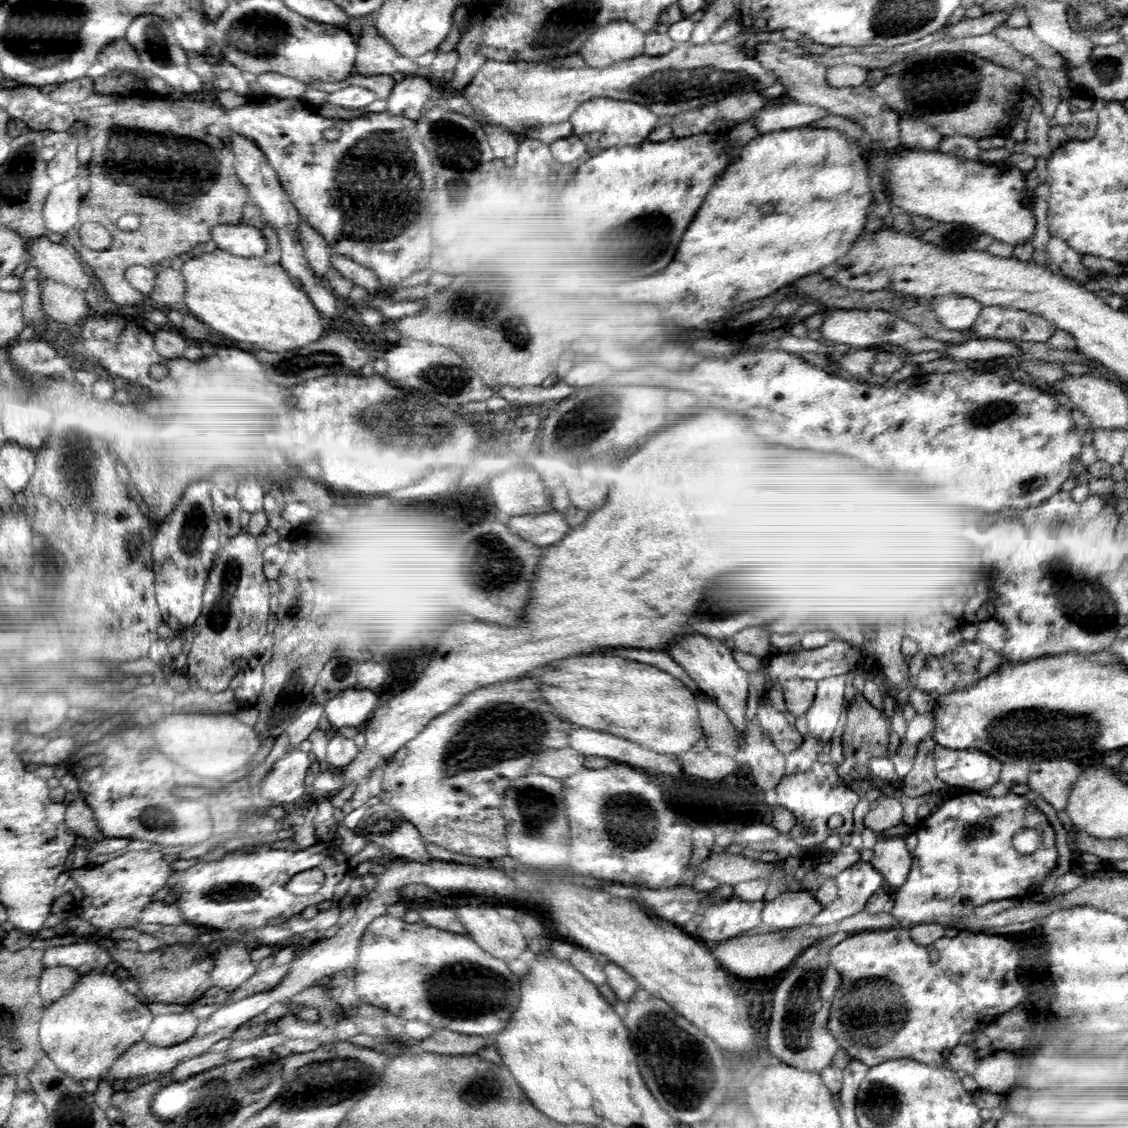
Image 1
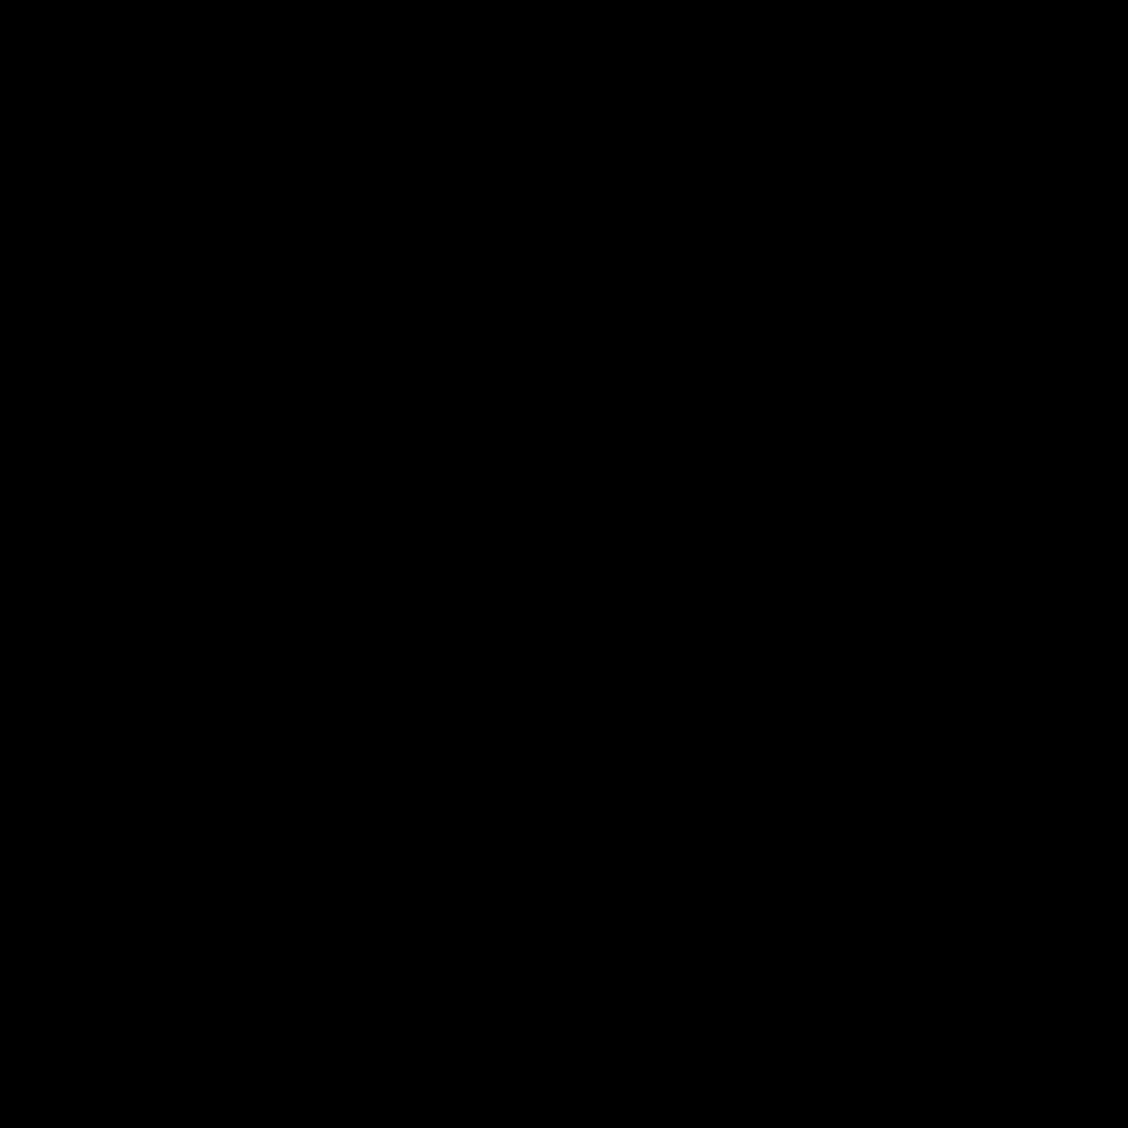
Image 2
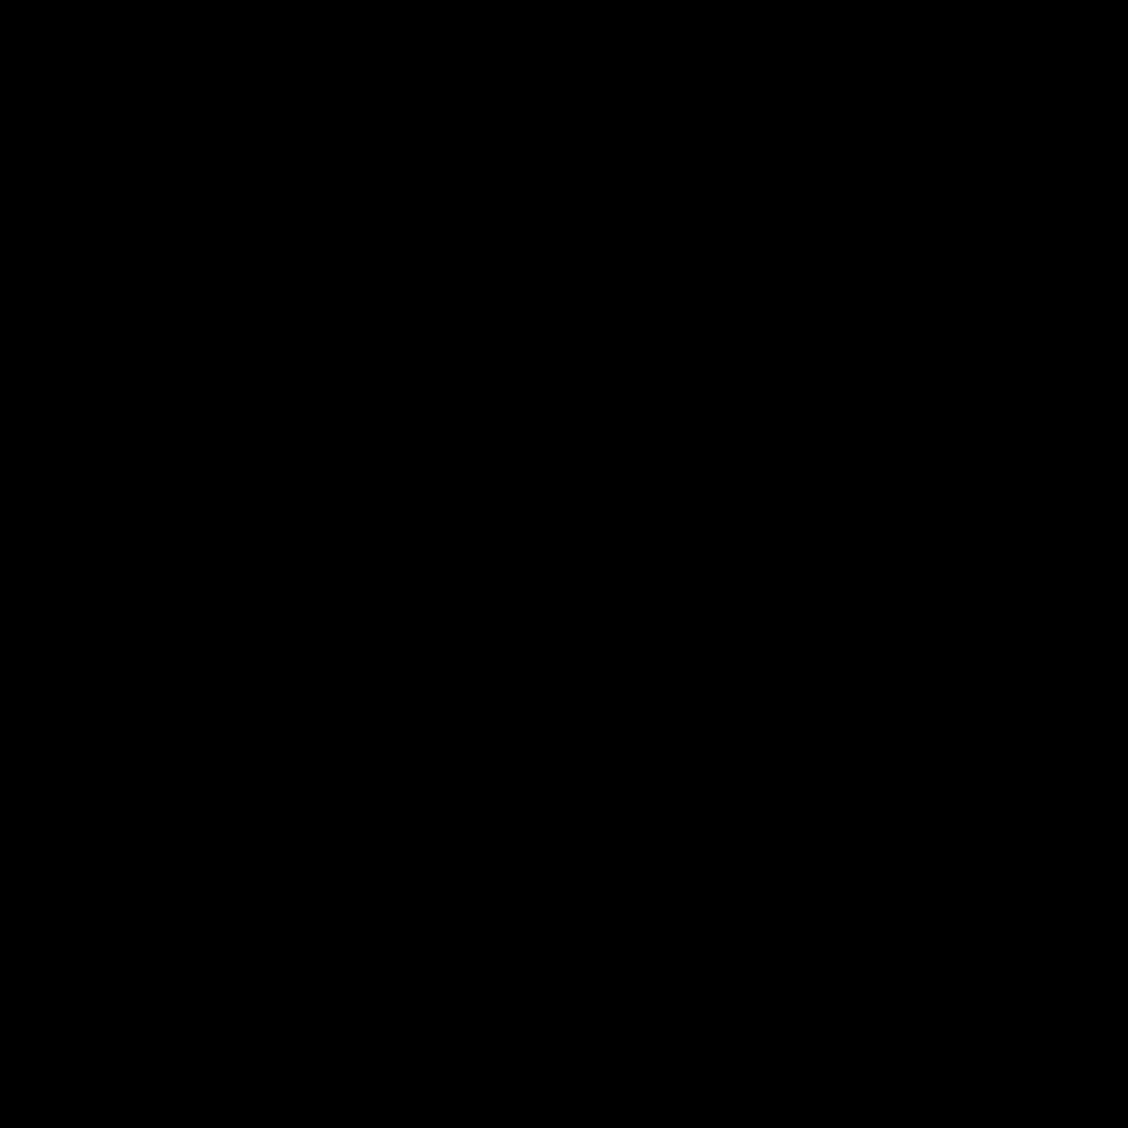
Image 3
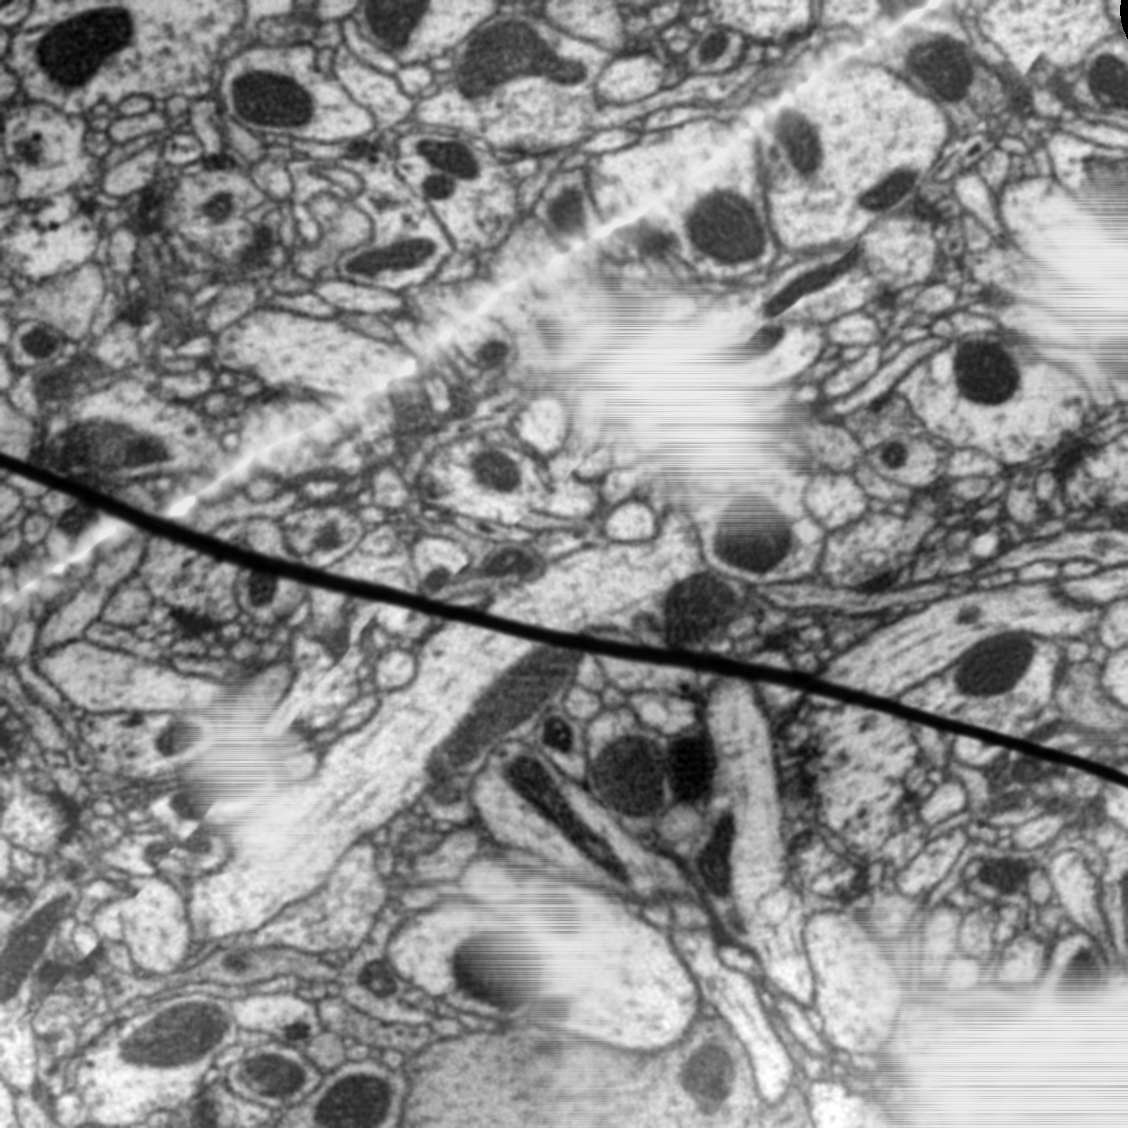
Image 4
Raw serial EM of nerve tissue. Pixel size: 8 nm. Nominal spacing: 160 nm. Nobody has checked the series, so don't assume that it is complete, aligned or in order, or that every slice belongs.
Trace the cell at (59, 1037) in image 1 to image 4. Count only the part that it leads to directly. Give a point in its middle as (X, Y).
(158, 934)

